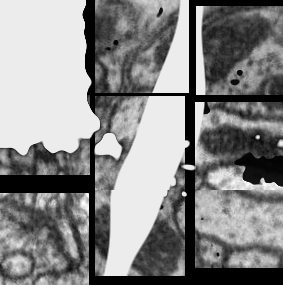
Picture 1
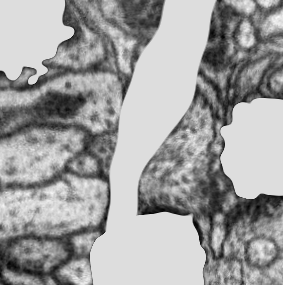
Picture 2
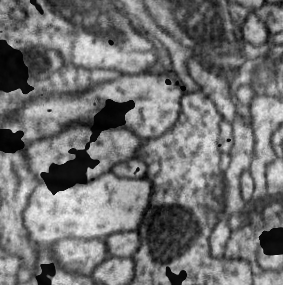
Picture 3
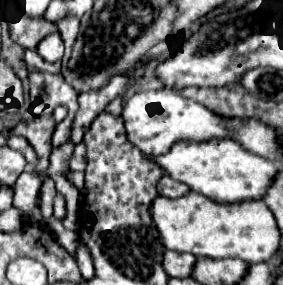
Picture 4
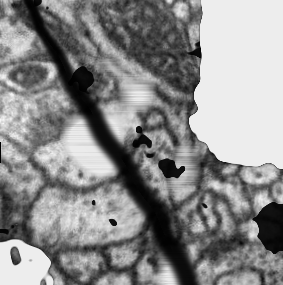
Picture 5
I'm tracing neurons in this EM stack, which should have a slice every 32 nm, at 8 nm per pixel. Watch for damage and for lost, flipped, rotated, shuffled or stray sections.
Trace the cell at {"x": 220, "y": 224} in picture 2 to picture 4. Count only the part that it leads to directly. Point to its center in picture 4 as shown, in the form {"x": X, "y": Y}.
{"x": 82, "y": 257}

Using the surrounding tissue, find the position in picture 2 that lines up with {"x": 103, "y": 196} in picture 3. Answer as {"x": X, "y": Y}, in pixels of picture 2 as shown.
{"x": 66, "y": 194}

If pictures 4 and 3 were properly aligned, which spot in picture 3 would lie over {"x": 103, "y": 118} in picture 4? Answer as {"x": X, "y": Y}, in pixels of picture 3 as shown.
{"x": 203, "y": 100}

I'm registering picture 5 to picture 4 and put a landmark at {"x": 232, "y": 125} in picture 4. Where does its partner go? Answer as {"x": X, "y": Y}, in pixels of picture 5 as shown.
{"x": 71, "y": 114}

